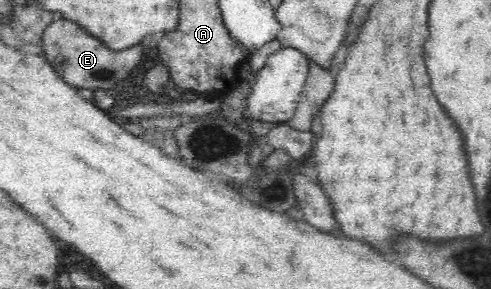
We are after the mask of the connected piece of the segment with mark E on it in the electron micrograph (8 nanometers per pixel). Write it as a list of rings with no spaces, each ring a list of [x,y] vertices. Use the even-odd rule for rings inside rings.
[[[57,16],[43,32],[43,51],[48,63],[58,71],[58,75],[75,88],[104,89],[109,91],[140,64],[143,47],[136,44],[126,50],[112,50],[104,42],[89,34],[74,21]]]

